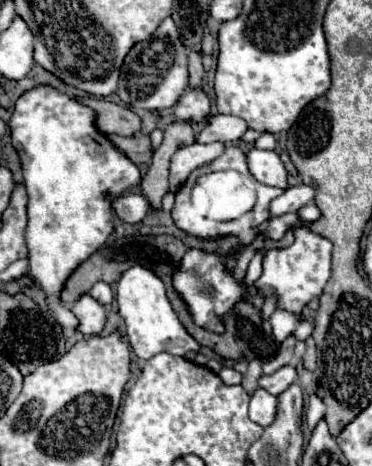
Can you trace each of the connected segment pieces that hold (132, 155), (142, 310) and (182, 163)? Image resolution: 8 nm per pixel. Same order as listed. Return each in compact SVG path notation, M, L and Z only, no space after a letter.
M137 133L133 137L119 137L119 135L107 135L115 147L119 147L133 163L137 163L137 155L151 155L151 137Z
M143 265L129 267L117 281L117 303L119 313L127 325L127 337L137 357L151 359L153 355L165 351L171 355L185 355L187 351L201 351L201 345L183 329L169 299L163 281Z
M195 141L193 145L185 145L181 147L173 159L171 159L171 169L169 169L169 183L171 183L171 191L175 193L189 177L189 173L203 165L213 161L215 157L219 157L223 153L225 145L215 141L215 143L199 143Z

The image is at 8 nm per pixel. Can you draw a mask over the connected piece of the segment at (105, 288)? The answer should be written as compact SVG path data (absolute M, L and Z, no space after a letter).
M97 283L93 285L93 289L89 291L89 295L93 299L97 299L101 305L109 305L111 299L113 299L113 293L111 293L111 287L107 283Z

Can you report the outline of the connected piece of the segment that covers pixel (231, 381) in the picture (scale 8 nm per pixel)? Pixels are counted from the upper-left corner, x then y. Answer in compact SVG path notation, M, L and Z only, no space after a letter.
M223 367L223 369L219 371L219 377L221 377L221 381L223 381L225 385L239 385L239 383L241 383L241 373L237 373L237 371L231 369L231 367Z

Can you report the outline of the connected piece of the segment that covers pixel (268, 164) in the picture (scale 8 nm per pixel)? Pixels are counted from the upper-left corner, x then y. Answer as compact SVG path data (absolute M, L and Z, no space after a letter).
M251 149L247 153L247 167L249 173L265 185L285 189L287 187L287 171L275 151L261 151L261 149Z

